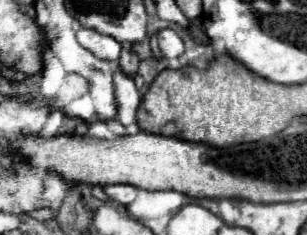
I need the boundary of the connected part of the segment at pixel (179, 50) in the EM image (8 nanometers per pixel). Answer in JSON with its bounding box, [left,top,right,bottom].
[158,29,184,59]

